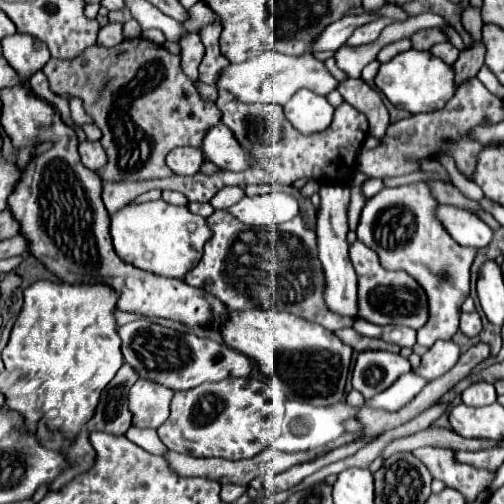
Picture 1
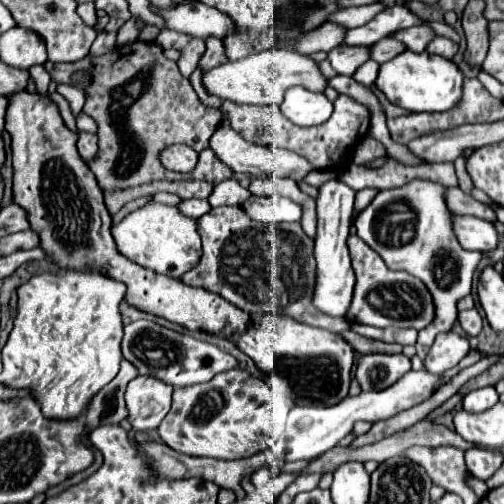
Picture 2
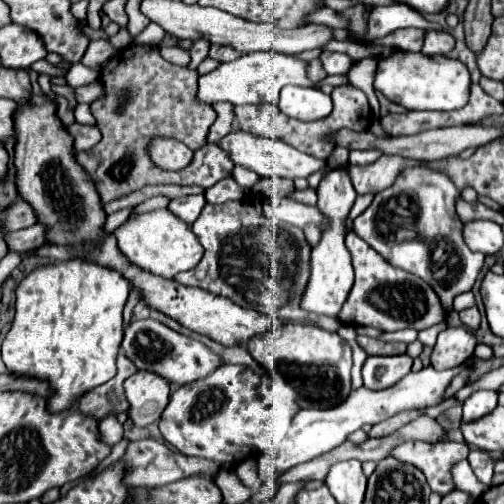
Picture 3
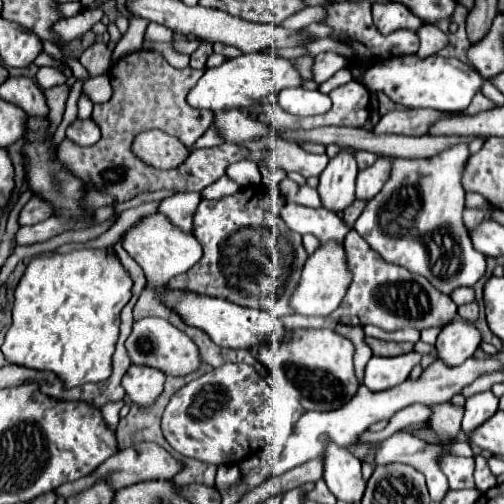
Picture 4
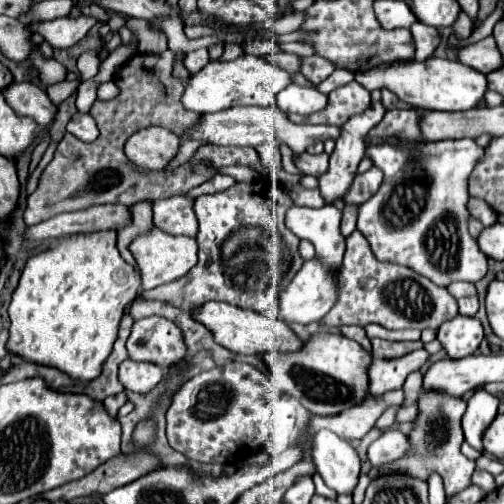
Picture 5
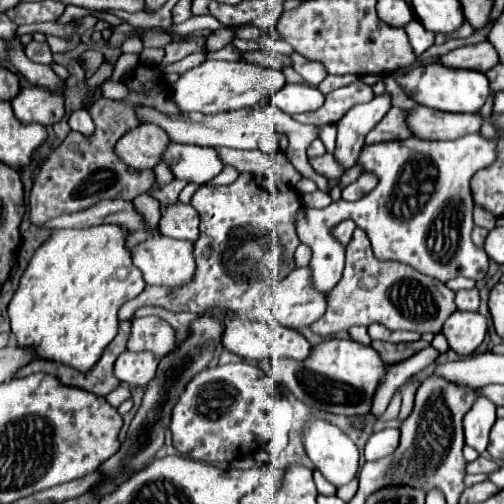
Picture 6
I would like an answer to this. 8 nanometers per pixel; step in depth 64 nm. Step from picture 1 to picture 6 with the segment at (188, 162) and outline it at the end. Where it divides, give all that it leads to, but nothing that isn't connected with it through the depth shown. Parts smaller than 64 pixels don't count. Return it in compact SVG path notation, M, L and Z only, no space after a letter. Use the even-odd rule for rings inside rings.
M140 124L116 142L114 152L120 154L128 166L142 170L154 168L168 144L170 138L162 128L158 128L156 124Z

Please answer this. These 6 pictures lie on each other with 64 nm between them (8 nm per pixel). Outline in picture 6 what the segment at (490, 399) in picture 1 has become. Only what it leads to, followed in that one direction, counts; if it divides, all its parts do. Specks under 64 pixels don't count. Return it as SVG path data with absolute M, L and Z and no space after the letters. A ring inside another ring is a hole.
M478 398L470 412L464 416L466 444L476 452L484 452L488 446L488 434L496 422L496 406L488 398Z

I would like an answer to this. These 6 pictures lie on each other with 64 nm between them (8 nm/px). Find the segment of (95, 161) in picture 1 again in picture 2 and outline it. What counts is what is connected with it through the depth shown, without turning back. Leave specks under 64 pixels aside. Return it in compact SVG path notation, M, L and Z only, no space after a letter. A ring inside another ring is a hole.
M78 130L78 152L84 160L92 160L98 150L98 136L92 132Z

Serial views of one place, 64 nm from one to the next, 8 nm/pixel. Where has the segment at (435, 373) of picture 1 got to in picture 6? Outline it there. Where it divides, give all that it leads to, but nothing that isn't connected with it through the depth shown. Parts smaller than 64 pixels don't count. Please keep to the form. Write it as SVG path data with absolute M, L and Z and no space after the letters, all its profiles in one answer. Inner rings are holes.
M456 310L444 324L442 334L448 338L448 344L460 356L472 354L484 340L488 332L488 320L480 312Z

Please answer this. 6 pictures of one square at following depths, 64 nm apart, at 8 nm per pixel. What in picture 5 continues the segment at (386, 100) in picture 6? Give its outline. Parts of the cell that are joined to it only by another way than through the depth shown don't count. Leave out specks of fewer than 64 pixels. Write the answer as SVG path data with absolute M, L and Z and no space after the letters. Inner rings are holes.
M378 100L378 102L372 102L364 112L350 116L350 120L344 126L340 126L340 136L336 140L336 148L330 154L330 170L324 176L320 176L320 192L328 204L332 204L336 198L342 198L346 194L346 190L350 188L350 184L354 180L354 172L356 172L360 160L364 158L364 150L366 150L364 138L384 118L384 114L386 114L386 108Z

